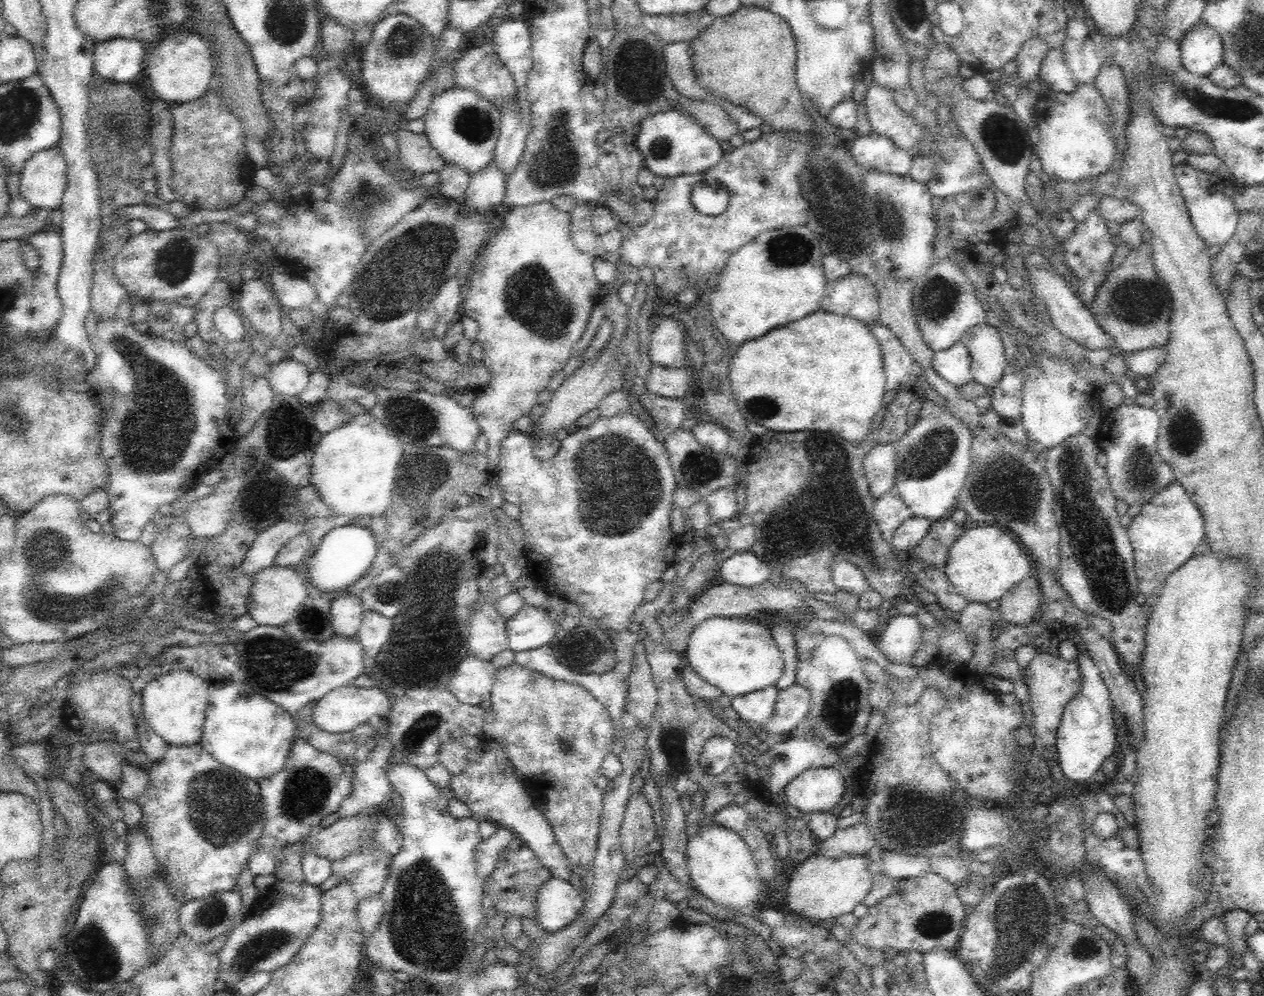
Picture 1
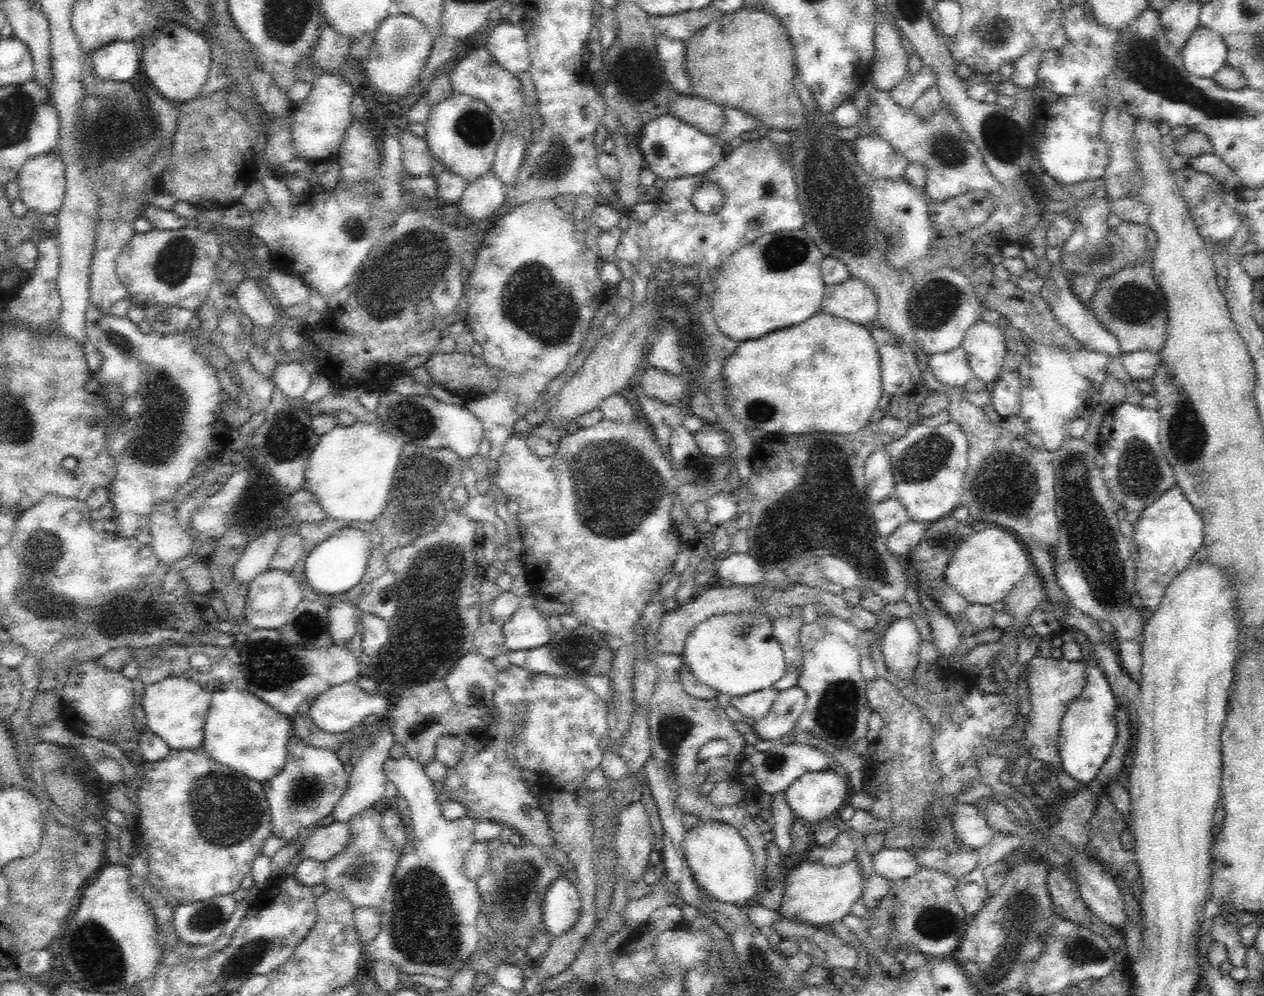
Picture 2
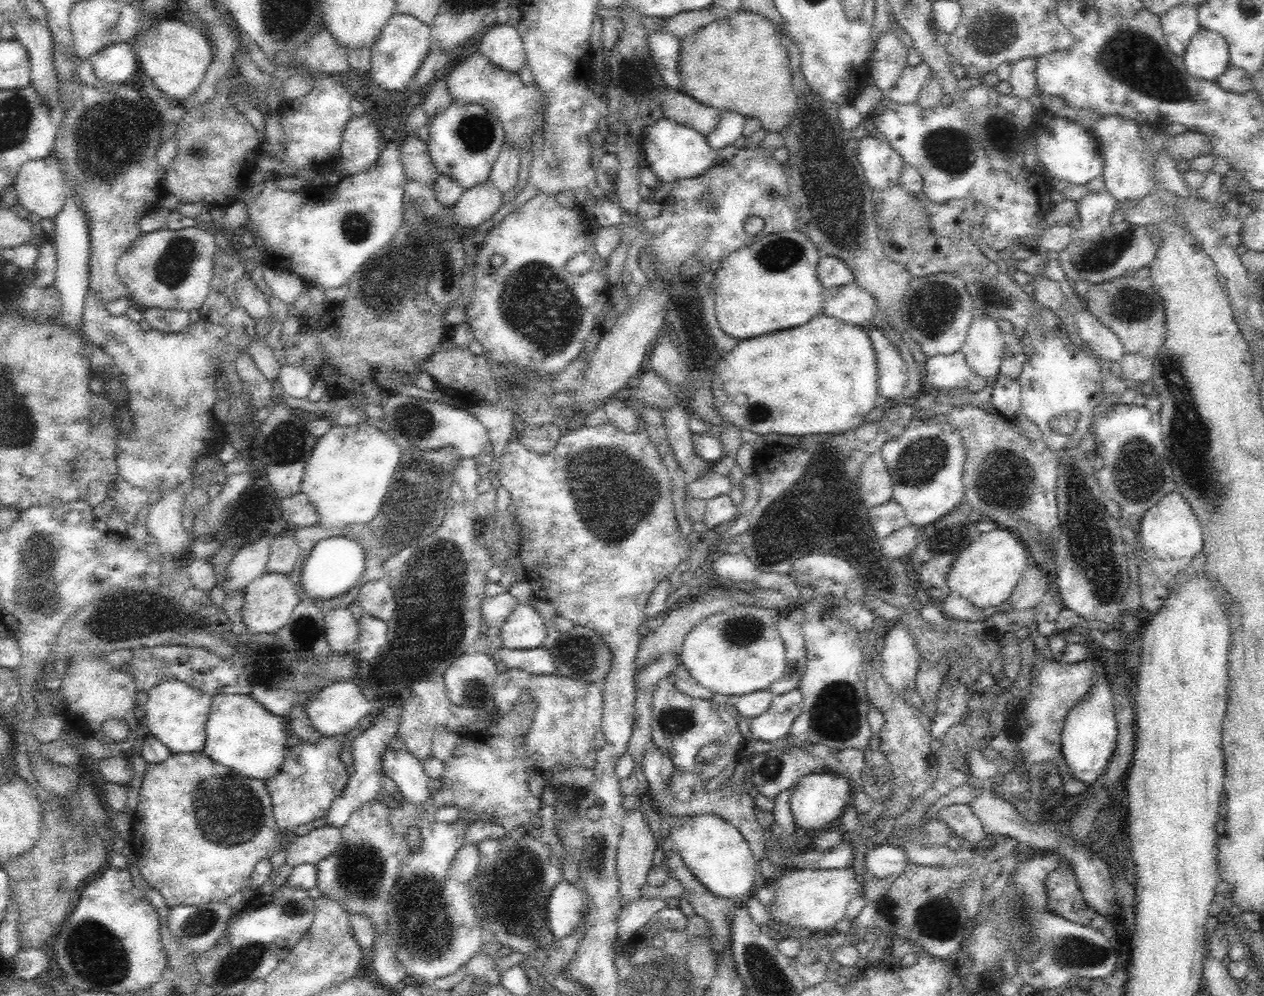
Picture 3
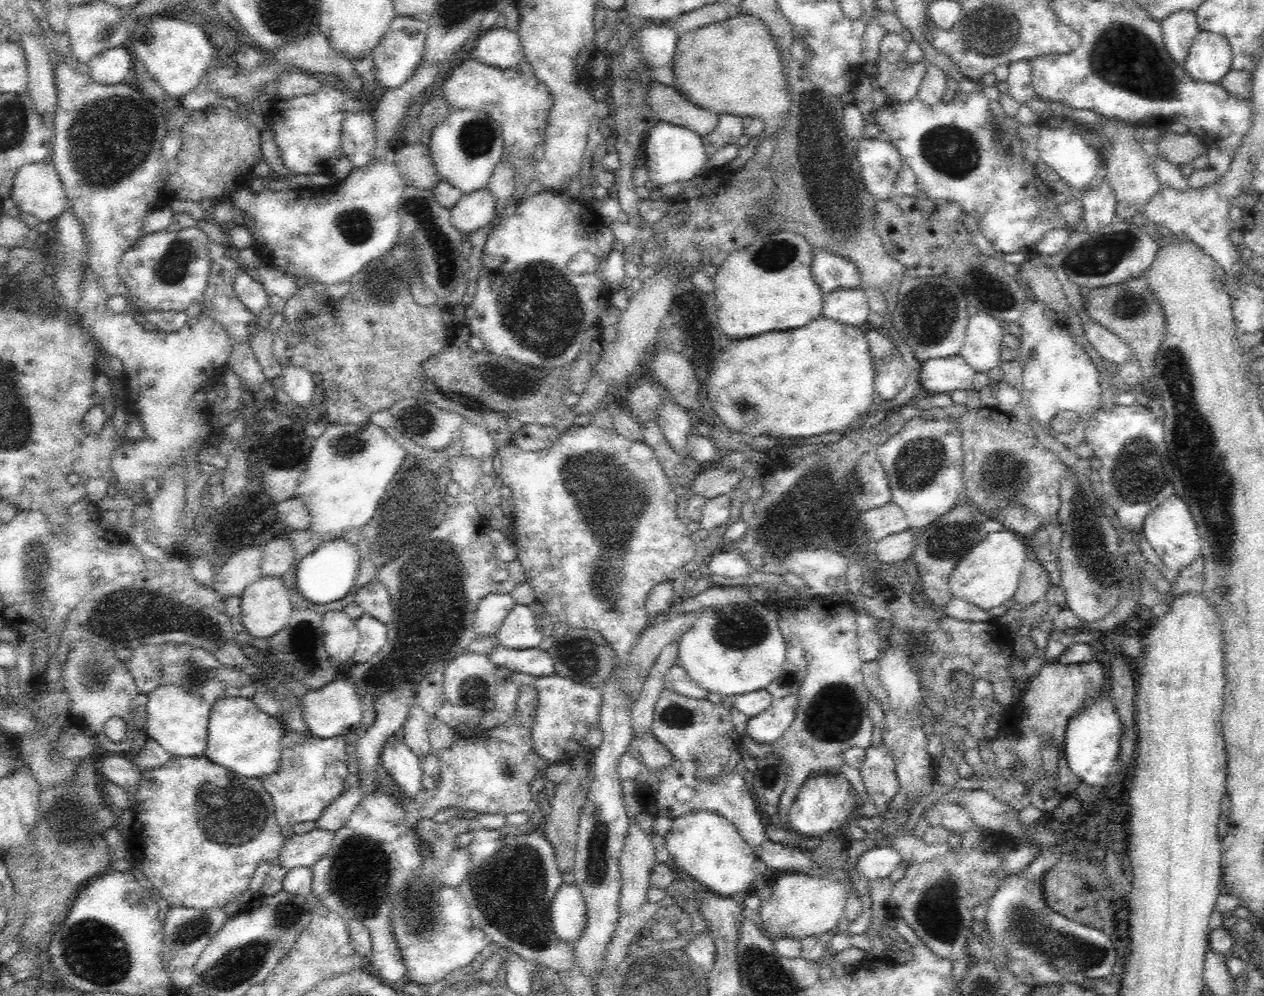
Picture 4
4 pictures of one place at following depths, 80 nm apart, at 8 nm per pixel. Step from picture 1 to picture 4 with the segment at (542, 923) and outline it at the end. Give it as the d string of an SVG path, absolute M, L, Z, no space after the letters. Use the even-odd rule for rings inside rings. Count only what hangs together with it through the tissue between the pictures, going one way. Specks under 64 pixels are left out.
M562 884L551 903L549 915L555 936L564 942L576 942L586 928L587 907L578 886Z

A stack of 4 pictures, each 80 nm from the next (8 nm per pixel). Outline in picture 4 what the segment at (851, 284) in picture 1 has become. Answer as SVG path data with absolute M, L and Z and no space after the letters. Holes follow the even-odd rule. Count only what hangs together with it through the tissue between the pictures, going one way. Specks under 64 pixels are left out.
M836 289L823 293L823 309L821 316L843 322L850 326L860 326L867 322L868 299L865 290Z

